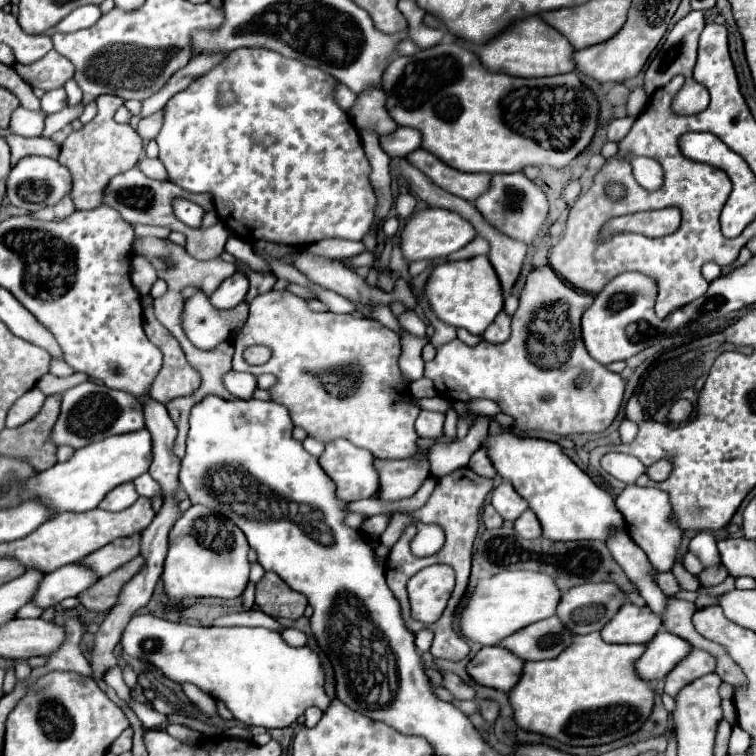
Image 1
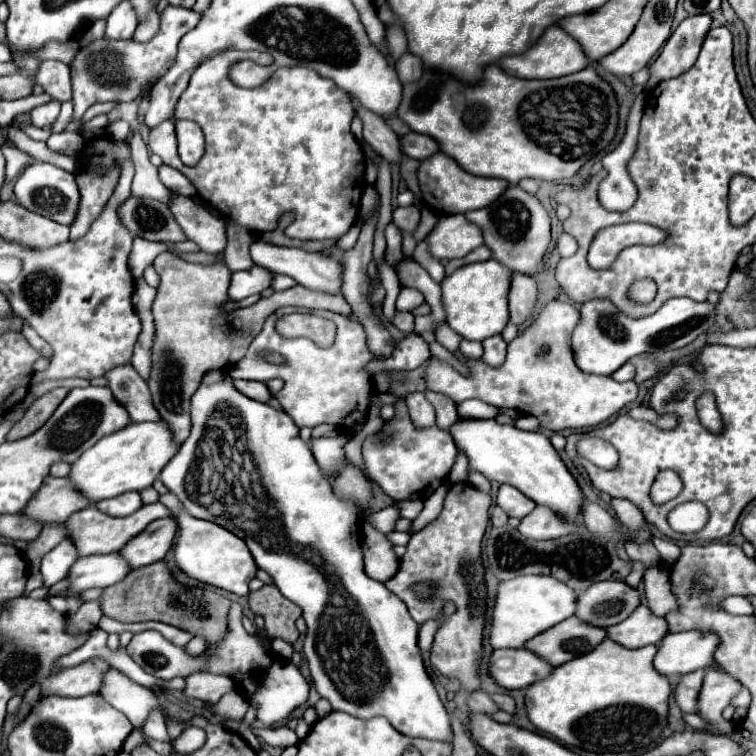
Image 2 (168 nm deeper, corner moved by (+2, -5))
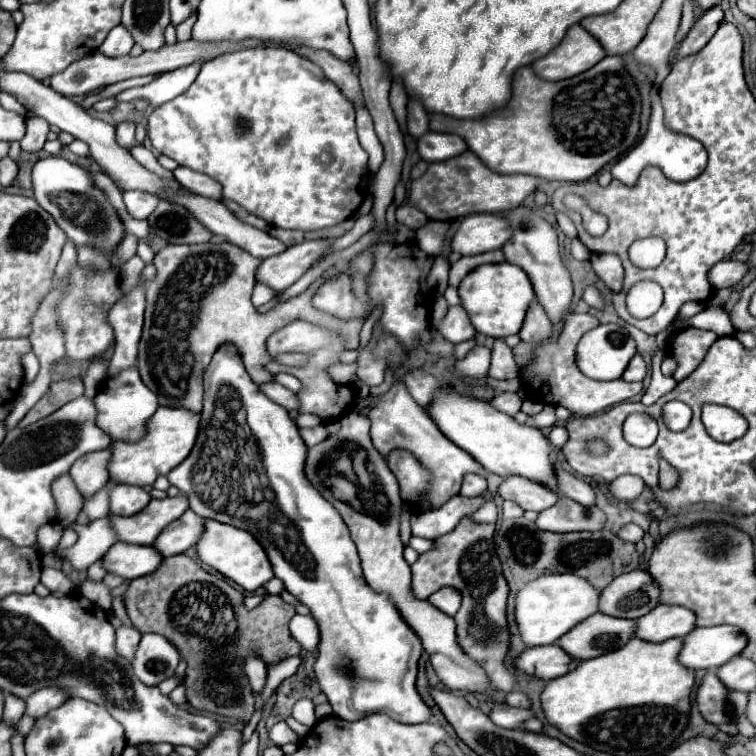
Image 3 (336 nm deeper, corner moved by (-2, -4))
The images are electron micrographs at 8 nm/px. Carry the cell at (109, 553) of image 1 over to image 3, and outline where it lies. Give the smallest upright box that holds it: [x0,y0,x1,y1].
[154,509,206,557]

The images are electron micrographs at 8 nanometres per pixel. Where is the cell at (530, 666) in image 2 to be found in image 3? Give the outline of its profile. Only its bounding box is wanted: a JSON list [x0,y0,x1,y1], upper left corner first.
[516,645,578,681]

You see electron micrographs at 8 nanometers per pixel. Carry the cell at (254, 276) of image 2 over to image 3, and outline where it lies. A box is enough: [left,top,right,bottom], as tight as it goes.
[256,239,330,291]

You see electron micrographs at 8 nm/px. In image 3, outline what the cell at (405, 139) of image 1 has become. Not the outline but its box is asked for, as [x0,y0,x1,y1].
[418,131,468,163]

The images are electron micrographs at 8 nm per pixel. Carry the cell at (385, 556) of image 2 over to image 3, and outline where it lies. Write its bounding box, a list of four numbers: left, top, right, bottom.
[304,411,504,703]

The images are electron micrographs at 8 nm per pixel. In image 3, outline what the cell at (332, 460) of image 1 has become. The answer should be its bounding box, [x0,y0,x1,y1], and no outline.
[300,425,328,447]

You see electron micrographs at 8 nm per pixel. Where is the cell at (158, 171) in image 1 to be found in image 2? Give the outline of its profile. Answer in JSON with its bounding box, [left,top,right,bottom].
[158,164,196,196]

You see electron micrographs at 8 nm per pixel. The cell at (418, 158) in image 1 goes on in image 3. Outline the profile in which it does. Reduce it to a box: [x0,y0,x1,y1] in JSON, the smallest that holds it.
[408,151,542,221]

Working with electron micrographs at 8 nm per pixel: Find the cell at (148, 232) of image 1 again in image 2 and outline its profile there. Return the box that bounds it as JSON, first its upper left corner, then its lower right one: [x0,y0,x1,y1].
[128,238,166,278]

